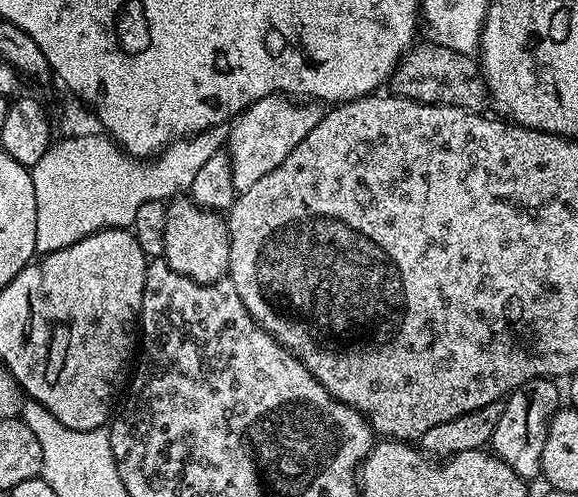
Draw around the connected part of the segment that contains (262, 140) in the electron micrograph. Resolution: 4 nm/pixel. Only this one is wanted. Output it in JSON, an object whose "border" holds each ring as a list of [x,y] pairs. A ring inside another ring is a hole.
{"border":[[[284,95],[264,97],[245,108],[232,122],[227,152],[231,159],[231,171],[233,182],[238,193],[247,191],[247,187],[259,183],[267,171],[275,171],[303,139],[307,139],[308,133],[320,123],[323,116],[323,109],[317,103],[302,103],[297,99],[290,99]]]}

